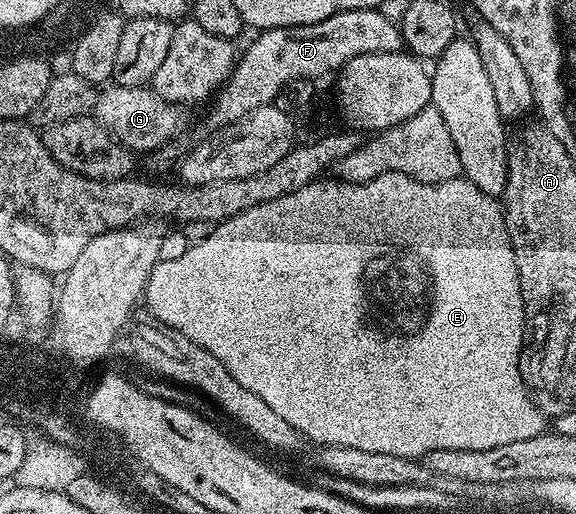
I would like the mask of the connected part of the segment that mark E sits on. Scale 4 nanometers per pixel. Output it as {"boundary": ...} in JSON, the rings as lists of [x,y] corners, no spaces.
{"boundary":[[[402,173],[381,174],[378,178],[366,184],[350,184],[347,181],[337,178],[319,178],[312,184],[304,185],[300,190],[288,194],[284,198],[276,198],[272,202],[264,202],[260,206],[252,206],[252,210],[244,210],[232,218],[223,220],[221,224],[211,227],[210,231],[203,235],[202,239],[193,241],[189,245],[187,252],[182,252],[179,256],[174,256],[171,260],[162,258],[150,272],[144,291],[144,304],[150,307],[150,312],[155,321],[172,329],[174,332],[183,332],[196,346],[204,346],[208,354],[216,354],[220,362],[240,382],[240,386],[245,386],[252,390],[252,394],[258,395],[263,402],[268,402],[288,426],[297,430],[299,437],[315,440],[318,446],[327,444],[339,444],[340,446],[356,446],[356,450],[376,450],[379,454],[396,454],[397,456],[409,456],[411,458],[421,458],[432,450],[492,450],[492,446],[508,446],[508,442],[520,442],[520,438],[536,438],[544,431],[542,424],[543,409],[536,403],[535,397],[528,391],[525,382],[522,380],[522,372],[518,368],[518,355],[522,353],[522,341],[526,330],[526,311],[522,301],[522,291],[520,290],[520,278],[516,274],[516,258],[508,238],[506,229],[506,218],[504,209],[497,199],[488,194],[484,194],[472,182],[464,178],[457,178],[452,181],[440,182],[439,184],[425,184],[424,182],[413,180]]]}

